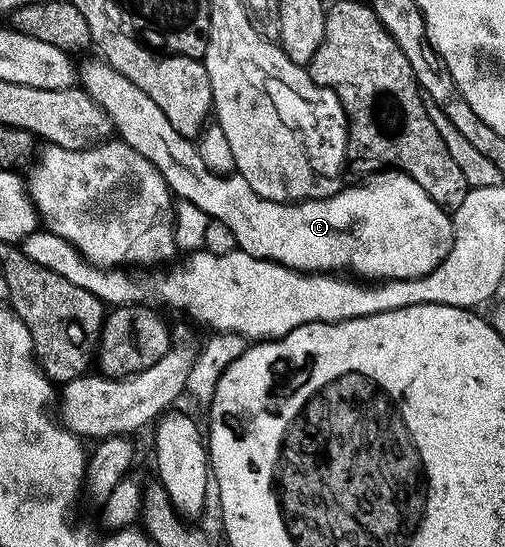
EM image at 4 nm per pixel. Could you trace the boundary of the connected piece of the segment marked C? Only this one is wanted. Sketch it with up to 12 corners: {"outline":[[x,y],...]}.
{"outline":[[102,59],[77,81],[118,140],[236,246],[300,273],[420,277],[455,242],[397,169],[332,197],[222,177]]}

